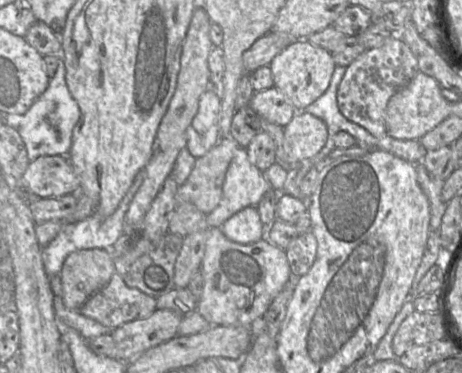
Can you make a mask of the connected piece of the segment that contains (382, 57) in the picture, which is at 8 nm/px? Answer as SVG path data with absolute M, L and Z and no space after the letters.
M391 35L383 45L366 50L346 67L337 90L338 108L348 120L382 138L387 135L385 113L389 99L418 72L418 61L409 46L398 35Z

